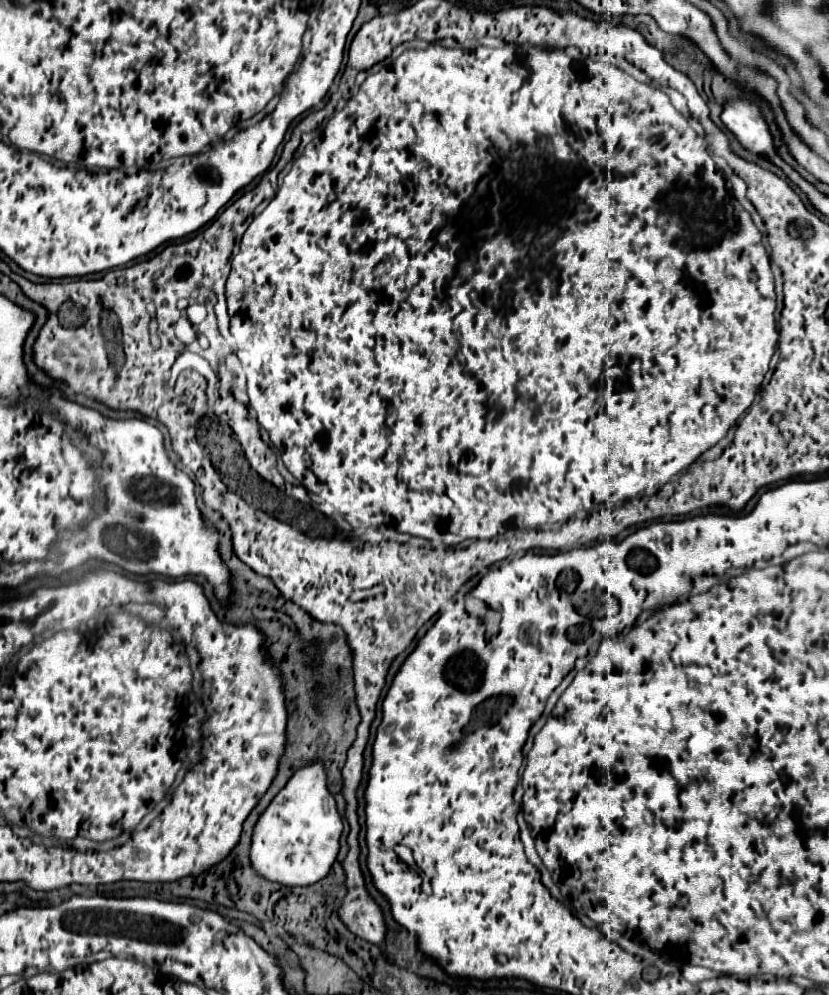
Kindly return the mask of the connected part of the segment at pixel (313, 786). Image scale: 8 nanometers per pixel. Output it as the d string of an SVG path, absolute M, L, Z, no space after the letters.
M320 762L300 768L284 790L272 800L254 826L250 860L258 874L286 886L310 886L322 880L338 854L342 820L336 802L326 788L326 774Z

